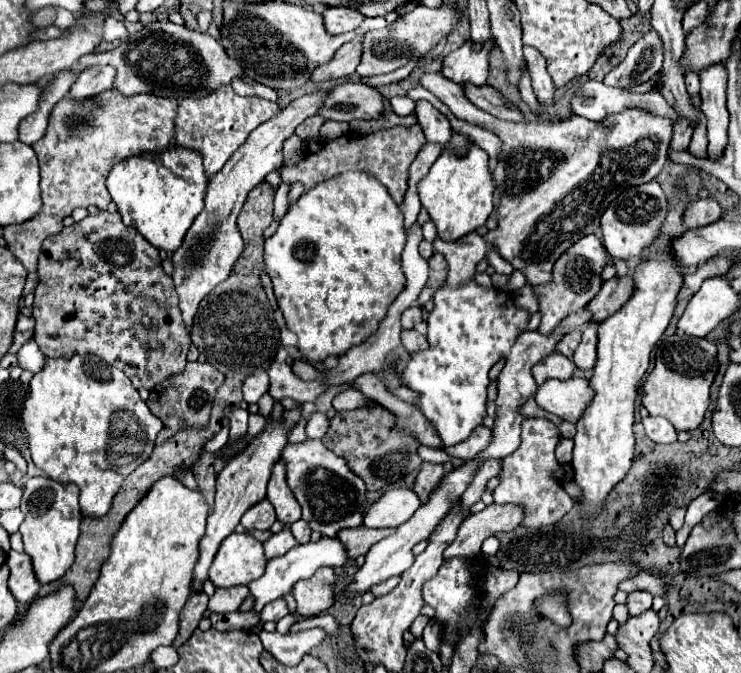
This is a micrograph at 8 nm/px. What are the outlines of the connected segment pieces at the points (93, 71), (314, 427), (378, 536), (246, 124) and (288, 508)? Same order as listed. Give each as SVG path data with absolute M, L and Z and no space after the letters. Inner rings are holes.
M95 66L81 72L75 84L69 88L69 98L75 102L83 102L87 98L95 98L97 94L109 90L115 80L115 68L111 66Z
M315 412L309 420L307 420L307 438L323 438L325 432L329 428L329 420L325 414L319 414Z
M365 526L355 528L355 530L347 528L347 530L339 532L339 540L343 540L343 544L347 546L349 558L357 558L357 556L365 556L373 544L391 536L393 532L395 532L395 528L381 528L381 530L371 530Z
M223 86L215 90L211 96L205 96L203 100L185 98L179 100L175 116L175 146L201 154L205 176L209 180L223 168L223 164L231 158L231 154L247 140L251 130L255 130L259 124L267 122L269 118L277 116L279 112L281 108L275 102L257 96L233 94L231 86Z
M277 460L277 464L271 470L271 480L267 486L267 500L273 504L277 512L277 520L283 524L293 524L301 518L299 502L295 500L291 488L287 486L285 478L285 460Z

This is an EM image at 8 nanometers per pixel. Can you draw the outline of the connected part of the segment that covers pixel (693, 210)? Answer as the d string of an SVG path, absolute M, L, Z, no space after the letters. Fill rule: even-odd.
M691 200L683 212L685 228L699 228L721 218L721 206L715 200Z

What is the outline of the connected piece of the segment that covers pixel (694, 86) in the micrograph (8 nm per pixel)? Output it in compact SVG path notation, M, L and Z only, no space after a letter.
M687 72L687 74L684 75L684 80L688 93L697 96L700 92L699 75L694 72Z

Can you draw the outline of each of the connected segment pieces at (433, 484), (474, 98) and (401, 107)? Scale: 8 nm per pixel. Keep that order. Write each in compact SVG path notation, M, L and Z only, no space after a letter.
M423 462L421 470L417 474L417 480L413 484L415 494L421 498L421 502L425 504L429 500L429 494L441 484L441 480L445 478L445 474L453 468L451 462L445 464L431 464L431 462Z
M463 84L463 94L467 100L471 100L471 104L475 104L477 108L501 118L501 120L511 120L511 122L523 122L523 114L513 110L507 100L489 86L475 86L475 84Z
M396 96L389 100L391 107L395 113L414 112L415 102L407 96Z

